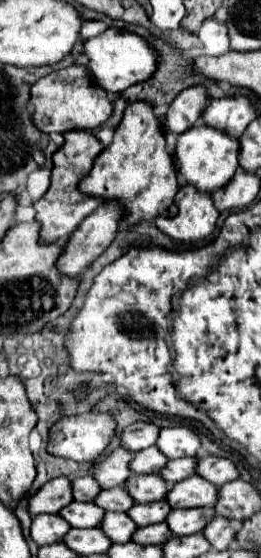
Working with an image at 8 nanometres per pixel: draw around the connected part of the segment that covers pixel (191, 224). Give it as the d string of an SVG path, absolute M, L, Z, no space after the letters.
M183 185L177 193L179 213L169 219L167 215L157 215L157 227L171 239L181 243L197 243L209 239L215 231L219 211L213 207L211 195L197 195L193 187Z

